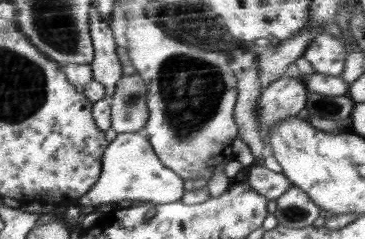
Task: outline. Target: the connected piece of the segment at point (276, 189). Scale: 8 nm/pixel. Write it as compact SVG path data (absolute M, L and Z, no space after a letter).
M252 165L246 169L245 182L267 200L277 200L291 185L291 181L283 174L277 174L264 166Z

